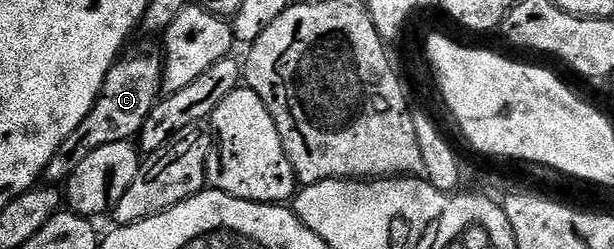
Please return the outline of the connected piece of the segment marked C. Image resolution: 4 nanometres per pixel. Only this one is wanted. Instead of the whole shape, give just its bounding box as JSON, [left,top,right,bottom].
[45,53,163,184]

